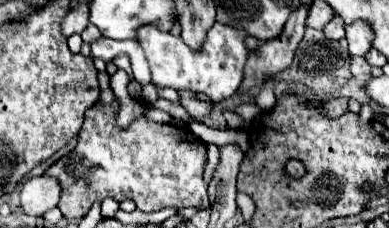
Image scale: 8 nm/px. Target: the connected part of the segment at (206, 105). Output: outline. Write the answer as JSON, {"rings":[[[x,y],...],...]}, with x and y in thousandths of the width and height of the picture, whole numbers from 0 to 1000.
{"rings":[[[468,399],[468,408],[463,408],[463,452],[468,452],[468,469],[488,496],[488,513],[499,513],[499,522],[519,522],[519,513],[540,504],[545,478],[550,478],[550,452],[540,452],[540,443],[514,443],[514,434],[504,434],[499,408],[488,408],[488,399]]]}

